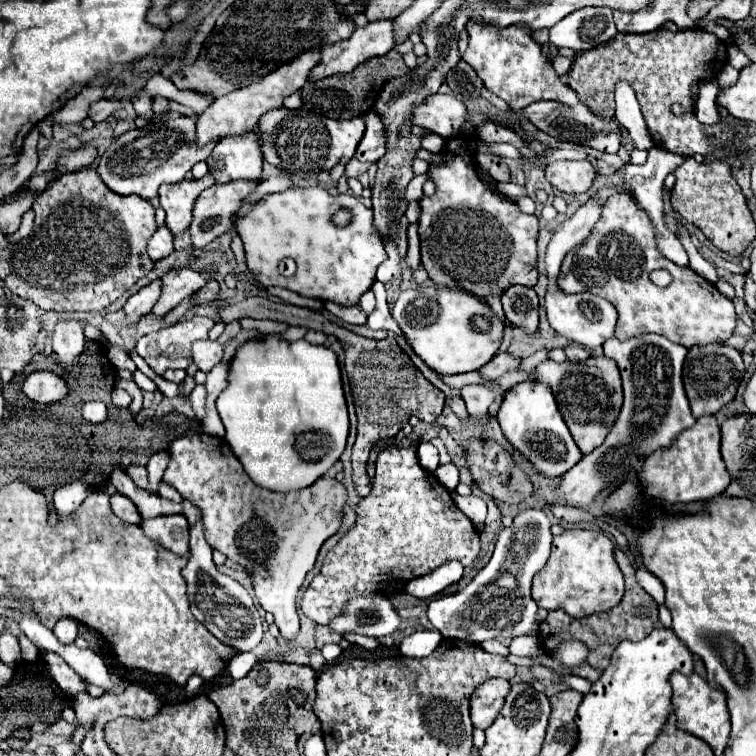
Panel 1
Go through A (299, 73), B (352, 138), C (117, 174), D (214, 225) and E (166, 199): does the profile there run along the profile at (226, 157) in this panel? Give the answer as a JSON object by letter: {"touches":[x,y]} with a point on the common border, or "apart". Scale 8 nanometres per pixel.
{"A":{"touches":[234,136]},"B":{"touches":[259,145]},"C":{"touches":[211,150]},"D":{"touches":[236,180]},"E":{"touches":[213,177]}}

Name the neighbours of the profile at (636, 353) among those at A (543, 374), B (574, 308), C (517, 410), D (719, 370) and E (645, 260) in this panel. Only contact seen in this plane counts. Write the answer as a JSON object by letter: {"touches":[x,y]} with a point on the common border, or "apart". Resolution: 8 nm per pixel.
{"A":{"touches":[621,405]},"B":{"touches":[606,340]},"C":{"touches":[573,465]},"D":{"touches":[682,372]},"E":{"touches":[657,334]}}

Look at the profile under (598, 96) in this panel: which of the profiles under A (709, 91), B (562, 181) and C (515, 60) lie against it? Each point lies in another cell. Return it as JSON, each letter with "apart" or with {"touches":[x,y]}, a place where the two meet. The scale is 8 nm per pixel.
{"A":{"touches":[702,122]},"B":"apart","C":{"touches":[573,90]}}

